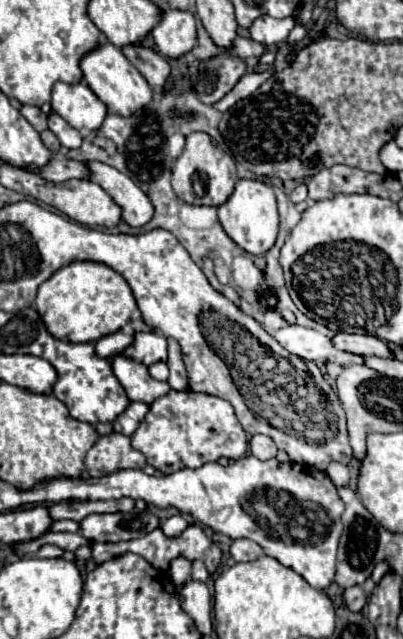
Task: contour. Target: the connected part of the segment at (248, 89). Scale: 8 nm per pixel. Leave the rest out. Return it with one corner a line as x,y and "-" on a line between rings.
268,65
264,71
252,71
252,73
246,73
238,83
236,87
224,97
220,99
214,107
220,109
220,111
226,111
230,109
238,99
244,99
244,97
250,97
262,83
266,83
266,79
270,79
270,75
274,75
276,69
274,65

